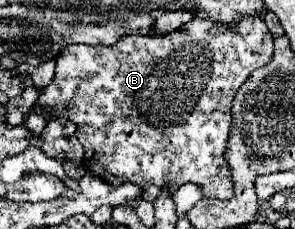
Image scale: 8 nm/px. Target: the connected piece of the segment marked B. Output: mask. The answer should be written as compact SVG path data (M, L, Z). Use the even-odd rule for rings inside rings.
M255 16L243 18L241 24L235 28L235 32L229 32L225 26L221 28L221 26L213 24L213 20L193 18L191 22L187 22L177 32L157 36L157 38L151 38L151 36L123 36L113 46L73 44L73 46L65 48L55 58L55 62L57 62L55 78L47 88L43 88L43 94L39 96L39 104L49 106L53 110L55 118L69 118L69 120L73 120L77 124L77 140L85 148L83 164L85 164L85 168L89 168L91 174L103 176L103 180L107 180L107 184L131 182L131 184L139 184L139 188L147 188L147 186L163 188L163 184L171 184L171 190L177 190L181 184L191 182L191 184L201 186L203 196L227 200L227 198L231 198L235 194L235 186L233 186L233 180L231 180L231 170L229 170L229 164L225 160L225 150L227 150L227 140L229 140L229 126L231 126L231 102L233 102L237 90L241 88L241 84L251 76L251 72L255 72L257 68L263 68L263 64L269 64L271 56L273 56L273 36L267 30L265 22L255 20Z

